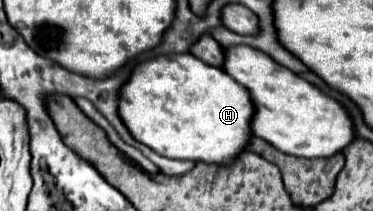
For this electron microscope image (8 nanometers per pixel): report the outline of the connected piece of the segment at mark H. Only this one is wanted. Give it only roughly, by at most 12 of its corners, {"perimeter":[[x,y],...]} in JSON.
{"perimeter":[[193,54],[139,62],[131,136],[165,158],[231,162],[253,104]]}

